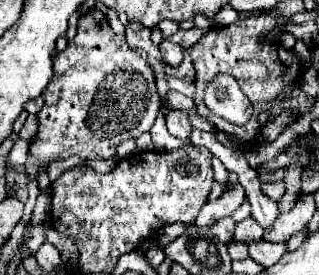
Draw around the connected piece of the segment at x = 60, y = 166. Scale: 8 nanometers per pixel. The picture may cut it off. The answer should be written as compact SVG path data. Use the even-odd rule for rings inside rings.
M74 155L65 160L50 163L47 166L48 176L51 182L55 181L63 172L75 166L81 166L85 159Z

